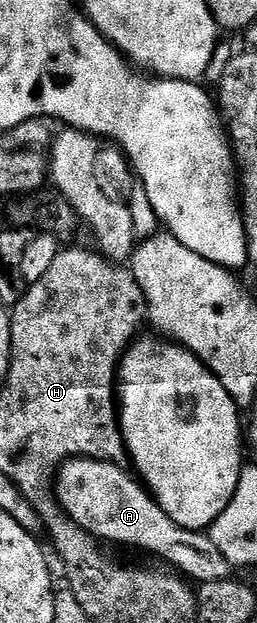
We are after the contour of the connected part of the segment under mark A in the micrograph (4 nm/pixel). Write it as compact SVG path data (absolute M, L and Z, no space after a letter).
M77 456L74 460L67 460L57 469L57 500L72 520L83 526L83 530L97 537L98 541L110 540L111 543L122 544L125 548L138 548L141 552L150 552L151 555L166 560L170 564L168 567L176 570L184 579L198 585L230 579L231 565L227 558L223 558L223 554L219 554L219 546L215 546L213 539L205 532L187 530L179 526L179 522L171 522L171 518L167 518L159 502L154 500L152 492L132 471L129 473L124 468L121 464L112 464L110 460L93 460L90 456Z

